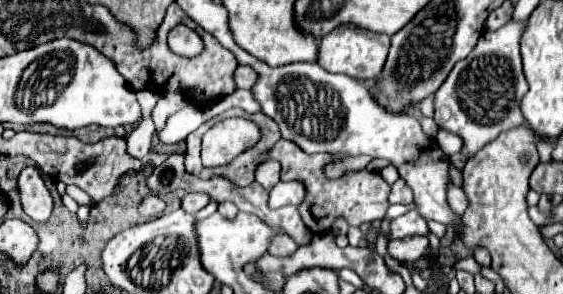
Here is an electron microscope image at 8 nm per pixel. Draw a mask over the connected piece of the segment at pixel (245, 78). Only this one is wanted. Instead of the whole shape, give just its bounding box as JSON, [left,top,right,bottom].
[235,66,257,90]

